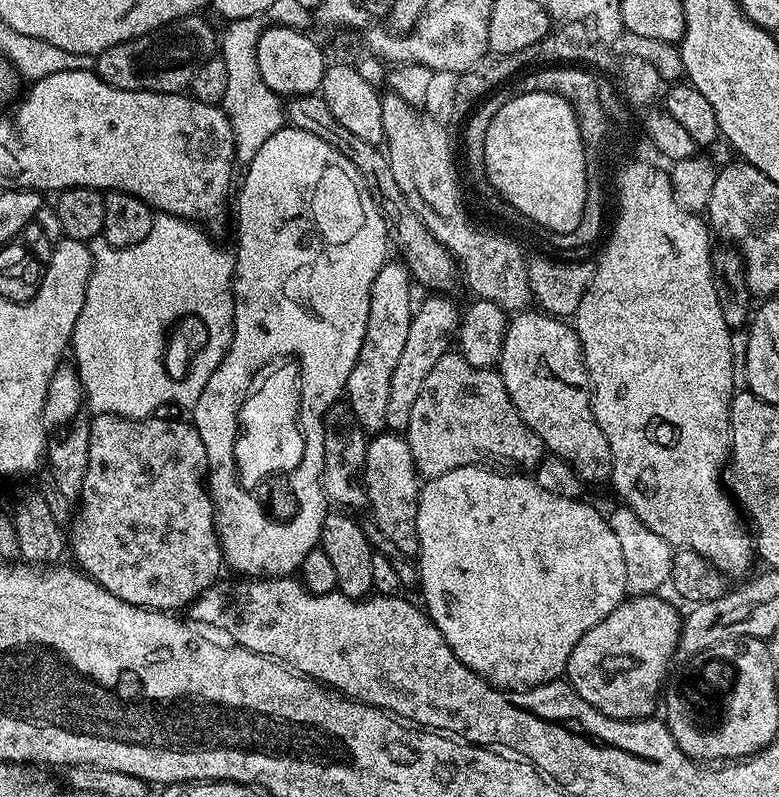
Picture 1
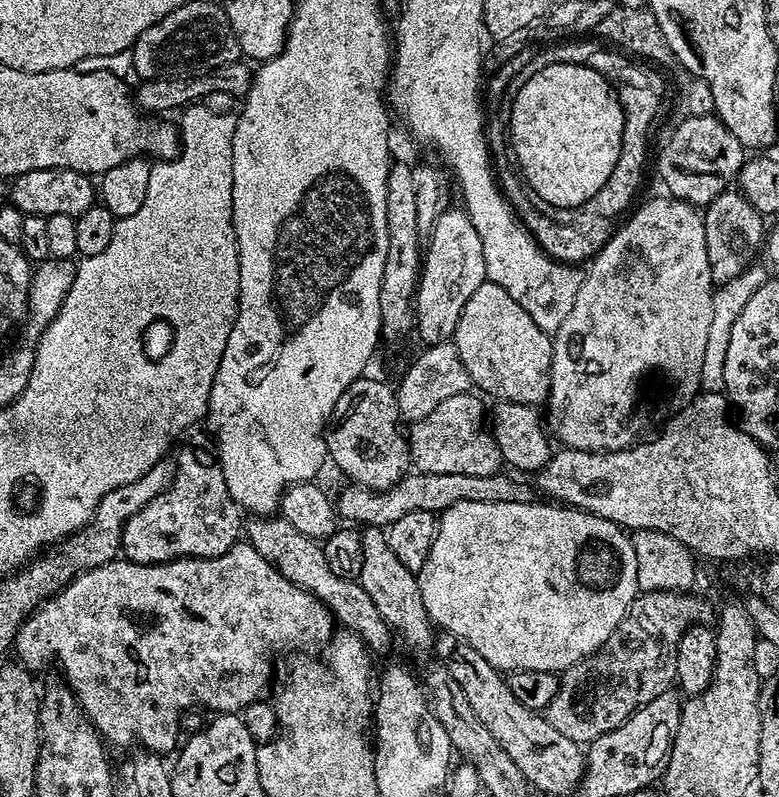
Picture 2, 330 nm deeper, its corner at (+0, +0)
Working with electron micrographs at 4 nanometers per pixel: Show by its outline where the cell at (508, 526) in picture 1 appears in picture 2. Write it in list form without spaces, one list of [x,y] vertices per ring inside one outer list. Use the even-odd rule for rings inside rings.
[[[458,502],[455,506],[450,506],[446,511],[439,513],[434,546],[430,546],[430,558],[426,558],[426,566],[422,566],[422,570],[418,573],[422,602],[428,611],[428,619],[433,625],[437,629],[452,632],[458,638],[470,642],[470,646],[474,646],[474,650],[478,650],[478,654],[482,654],[482,658],[490,662],[490,666],[500,669],[504,674],[518,670],[546,670],[563,674],[575,663],[599,650],[622,622],[623,616],[630,610],[631,604],[640,592],[632,537],[625,529],[606,518],[579,508],[557,506],[552,502],[540,503]]]

